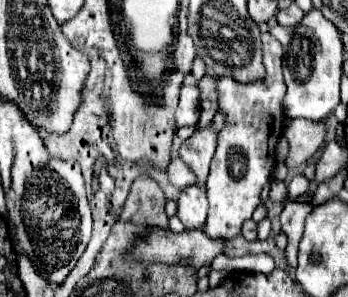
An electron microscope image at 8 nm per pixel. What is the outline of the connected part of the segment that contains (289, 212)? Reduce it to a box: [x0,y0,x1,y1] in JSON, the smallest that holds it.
[281,204,311,270]

